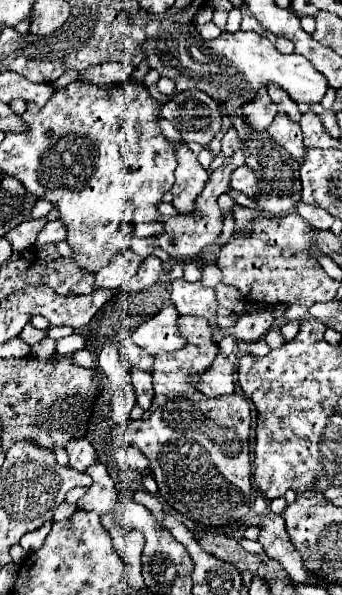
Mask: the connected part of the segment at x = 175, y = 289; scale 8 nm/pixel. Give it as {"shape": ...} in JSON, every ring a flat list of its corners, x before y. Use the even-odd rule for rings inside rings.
{"shape":[[180,278,172,282,170,298,180,314,200,316,206,318,210,325,217,325,214,288,204,288,200,282,186,282]]}

